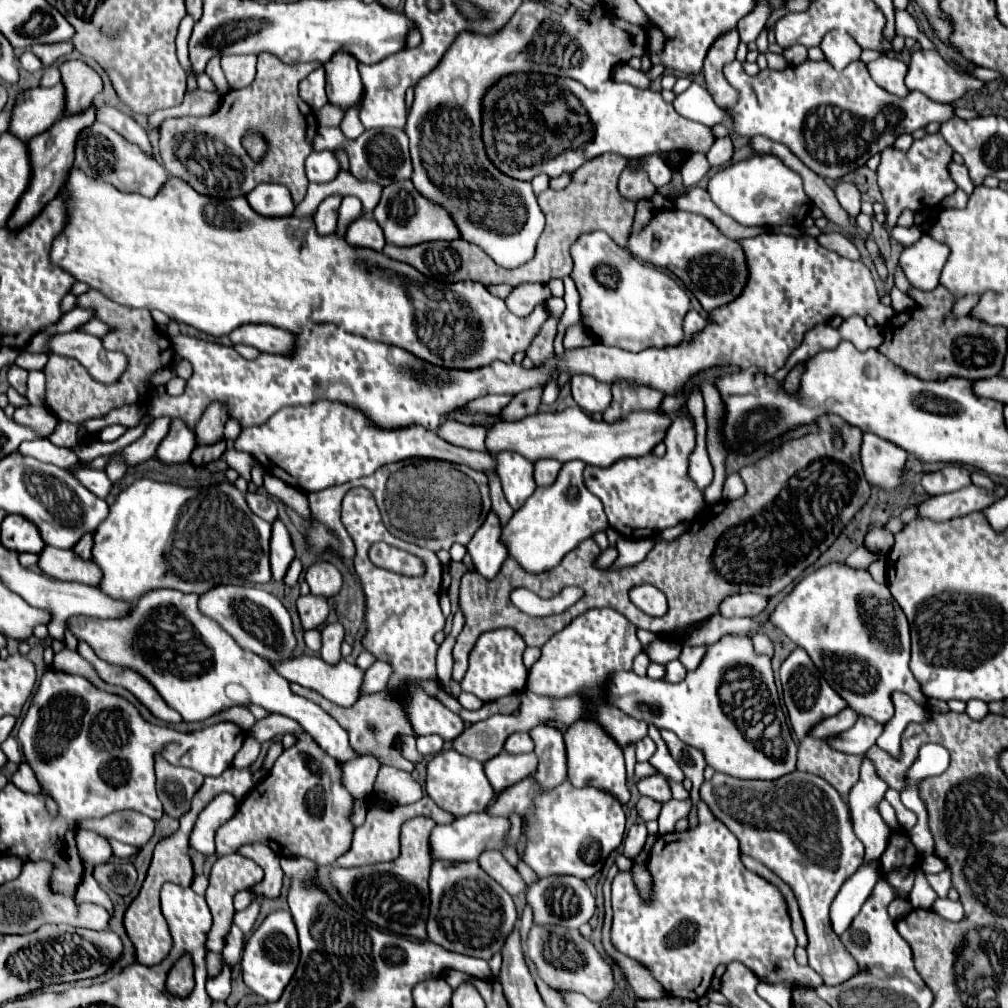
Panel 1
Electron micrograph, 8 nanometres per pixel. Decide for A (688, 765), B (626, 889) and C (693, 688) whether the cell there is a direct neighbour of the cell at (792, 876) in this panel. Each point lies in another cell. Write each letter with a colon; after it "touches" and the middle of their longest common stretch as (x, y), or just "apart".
A: touches (699, 791)
B: touches (722, 823)
C: touches (754, 780)

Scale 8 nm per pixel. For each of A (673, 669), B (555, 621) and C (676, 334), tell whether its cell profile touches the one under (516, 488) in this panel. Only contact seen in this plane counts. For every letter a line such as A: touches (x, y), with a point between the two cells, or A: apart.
A: apart
B: apart
C: apart

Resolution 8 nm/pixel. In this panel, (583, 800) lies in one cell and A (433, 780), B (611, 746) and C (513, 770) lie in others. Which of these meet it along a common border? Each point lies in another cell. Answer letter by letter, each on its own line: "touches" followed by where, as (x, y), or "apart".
A: touches (491, 803)
B: touches (596, 788)
C: touches (515, 783)

